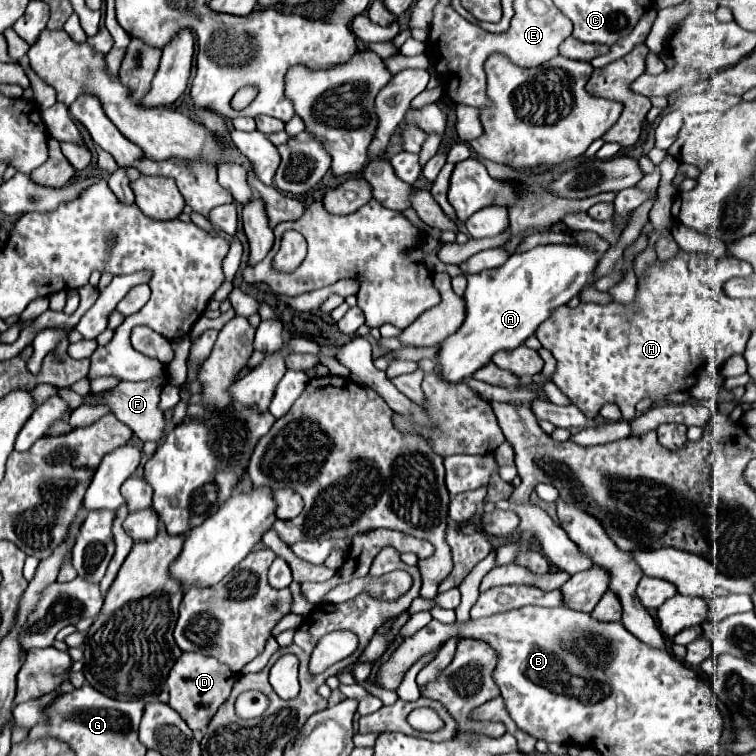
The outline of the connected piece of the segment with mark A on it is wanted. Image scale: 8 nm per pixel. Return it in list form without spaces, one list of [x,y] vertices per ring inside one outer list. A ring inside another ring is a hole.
[[[581,243],[537,245],[529,251],[513,253],[497,269],[465,275],[469,281],[463,295],[467,317],[461,329],[441,343],[441,377],[449,383],[459,383],[463,377],[469,377],[487,365],[493,353],[519,347],[557,307],[567,305],[593,281],[599,259],[601,257],[593,247]]]

